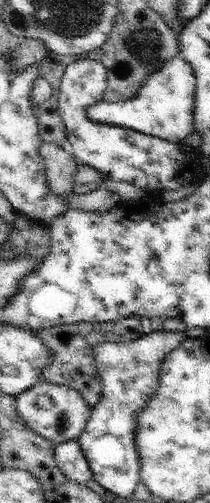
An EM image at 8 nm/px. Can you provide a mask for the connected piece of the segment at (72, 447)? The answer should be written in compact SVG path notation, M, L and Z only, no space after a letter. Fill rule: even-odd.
M76 439L55 446L55 462L71 482L86 485L94 480L92 470Z

